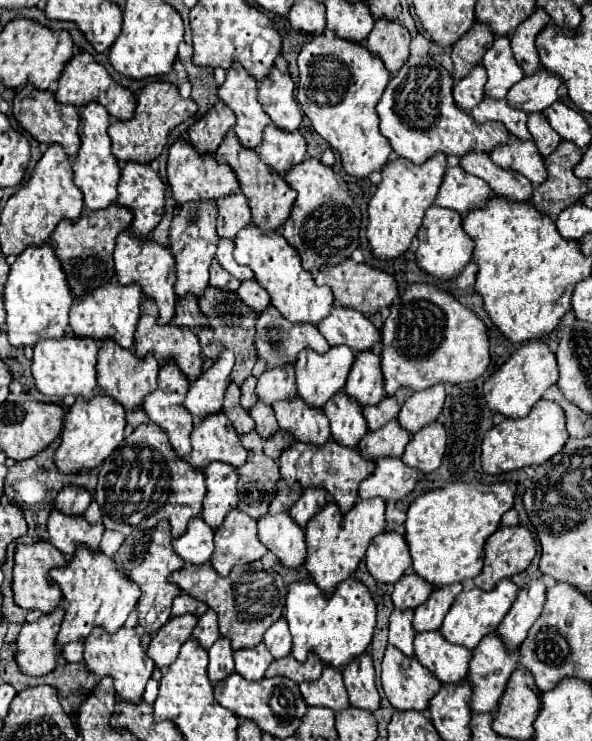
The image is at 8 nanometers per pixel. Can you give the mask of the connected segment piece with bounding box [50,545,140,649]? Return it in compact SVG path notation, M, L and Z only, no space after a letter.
M78 545L72 559L64 567L54 567L50 571L50 577L60 585L62 595L68 603L62 629L58 633L60 649L70 641L88 637L92 627L96 625L106 627L108 633L118 631L140 597L140 587L118 569L112 557L104 555L102 551L86 549L86 545Z

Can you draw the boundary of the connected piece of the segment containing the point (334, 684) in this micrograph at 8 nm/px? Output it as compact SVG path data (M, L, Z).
M324 669L320 679L300 683L300 693L308 705L330 707L336 713L348 707L348 693L338 669Z

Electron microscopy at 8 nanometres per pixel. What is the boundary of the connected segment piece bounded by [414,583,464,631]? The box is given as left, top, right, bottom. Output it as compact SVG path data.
M462 583L456 585L444 585L440 589L434 589L432 595L414 611L414 629L416 631L432 631L438 629L454 603L454 597L462 593Z

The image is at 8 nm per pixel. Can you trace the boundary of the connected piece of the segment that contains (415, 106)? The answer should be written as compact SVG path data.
M410 55L400 71L390 79L376 111L380 115L380 133L390 141L396 155L420 165L430 155L442 151L446 155L464 155L468 151L490 153L494 145L508 143L510 133L496 121L476 125L470 113L460 109L452 97L454 79L434 57Z

